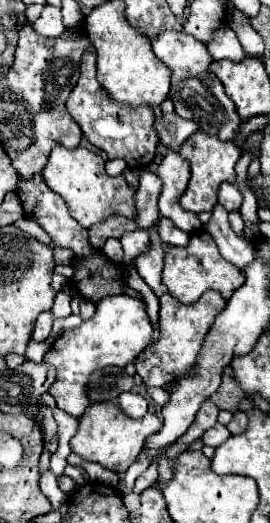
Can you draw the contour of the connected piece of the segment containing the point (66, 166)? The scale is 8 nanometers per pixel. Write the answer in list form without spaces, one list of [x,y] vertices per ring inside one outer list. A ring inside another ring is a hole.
[[[56,146],[48,158],[48,164],[44,168],[44,182],[48,188],[52,188],[56,194],[60,194],[68,208],[70,216],[82,224],[84,228],[90,228],[94,224],[100,224],[108,216],[120,214],[126,218],[134,218],[134,188],[130,188],[124,180],[124,176],[108,176],[104,170],[104,158],[86,150],[86,148],[74,148],[66,150],[64,146]]]

